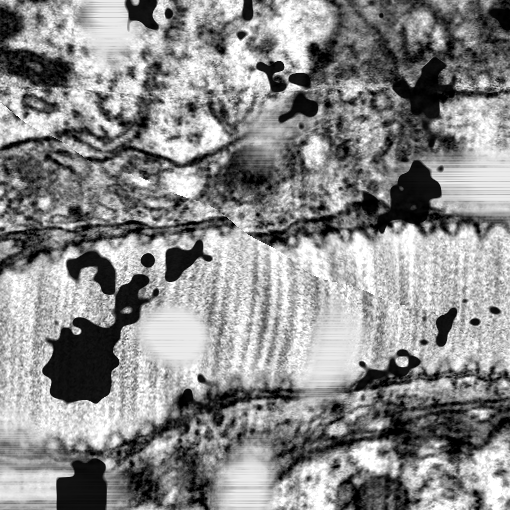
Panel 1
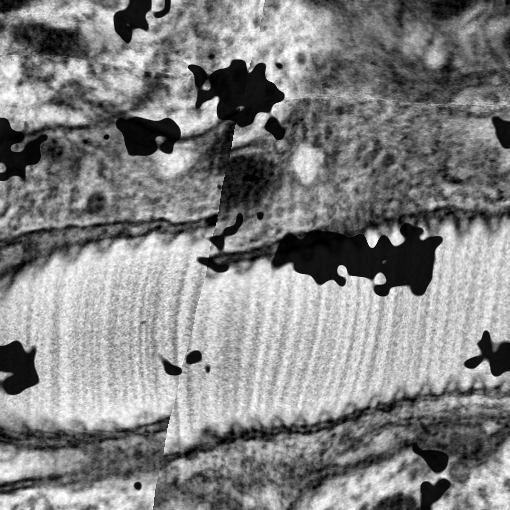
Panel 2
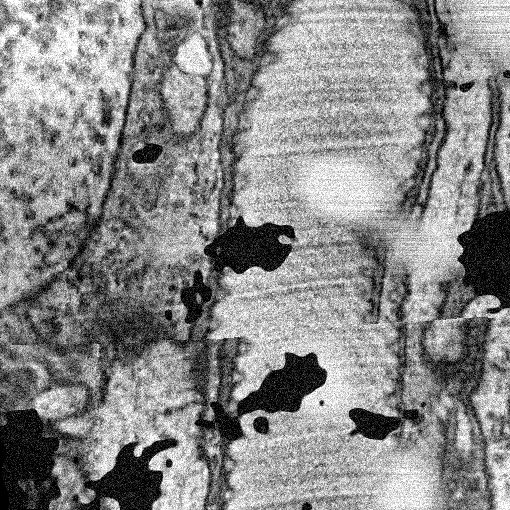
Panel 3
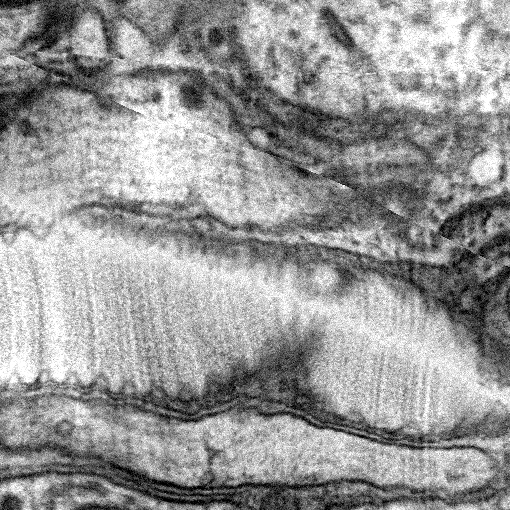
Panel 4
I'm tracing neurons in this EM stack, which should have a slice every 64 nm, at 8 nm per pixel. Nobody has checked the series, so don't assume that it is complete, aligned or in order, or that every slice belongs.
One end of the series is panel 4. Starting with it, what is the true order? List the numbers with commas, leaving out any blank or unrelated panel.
4, 3, 1, 2

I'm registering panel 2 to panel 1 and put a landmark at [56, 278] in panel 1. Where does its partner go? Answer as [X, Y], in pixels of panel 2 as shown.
[69, 287]

